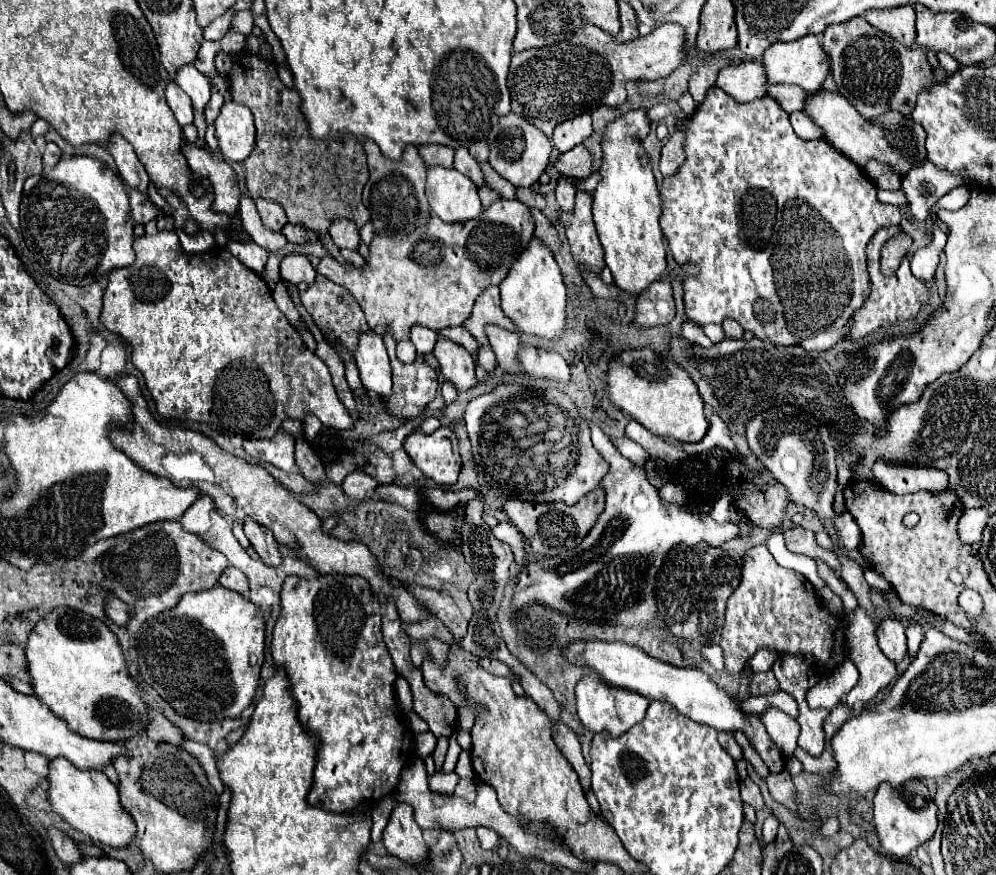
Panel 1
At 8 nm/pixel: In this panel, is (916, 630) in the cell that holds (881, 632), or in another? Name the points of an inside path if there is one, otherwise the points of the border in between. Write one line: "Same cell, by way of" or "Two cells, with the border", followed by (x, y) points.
Two cells, with the border (906, 623), (905, 634), (907, 637), (907, 648), (909, 651), (909, 655)

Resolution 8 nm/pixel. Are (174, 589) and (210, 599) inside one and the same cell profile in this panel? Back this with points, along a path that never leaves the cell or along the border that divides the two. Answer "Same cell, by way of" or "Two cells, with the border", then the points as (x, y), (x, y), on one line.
Two cells, with the border (142, 624), (148, 619), (154, 618), (156, 615), (179, 605), (186, 593), (212, 589), (212, 587), (218, 584)

